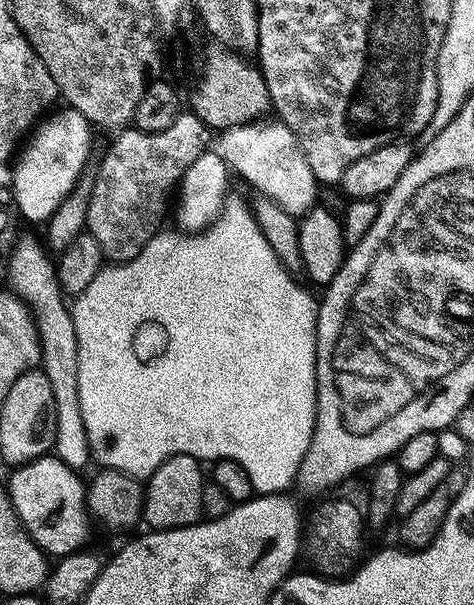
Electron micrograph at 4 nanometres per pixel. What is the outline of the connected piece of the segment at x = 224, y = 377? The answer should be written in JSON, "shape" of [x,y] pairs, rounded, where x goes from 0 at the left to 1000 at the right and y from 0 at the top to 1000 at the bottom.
{"shape":[[[496,326],[483,327],[473,337],[473,344],[464,349],[464,355],[435,377],[420,385],[382,385],[378,380],[340,379],[329,383],[308,405],[308,412],[300,412],[300,418],[291,418],[291,425],[283,425],[272,435],[247,435],[243,440],[224,438],[207,451],[207,458],[198,458],[198,464],[190,464],[184,478],[173,478],[169,488],[158,489],[150,496],[148,512],[152,516],[152,529],[156,531],[156,550],[165,564],[165,663],[173,669],[173,696],[181,702],[181,716],[186,717],[186,736],[190,752],[196,760],[211,764],[209,770],[219,775],[253,779],[262,785],[276,785],[281,792],[297,795],[310,793],[314,785],[325,783],[333,775],[333,769],[342,769],[342,762],[350,762],[369,752],[407,752],[411,759],[424,762],[454,762],[460,759],[483,759],[485,762],[502,762],[502,769],[523,774],[527,782],[527,795],[532,797],[534,813],[553,818],[572,818],[589,813],[591,792],[610,790],[612,782],[622,780],[631,772],[637,755],[646,749],[646,742],[654,736],[654,722],[662,716],[662,702],[667,701],[667,516],[671,512],[669,496],[658,496],[658,488],[641,474],[631,474],[622,468],[618,456],[586,431],[586,425],[578,418],[578,412],[570,412],[570,398],[561,398],[561,392],[553,385],[553,379],[544,372],[538,355],[532,354],[530,340],[519,334],[513,336]]]}

